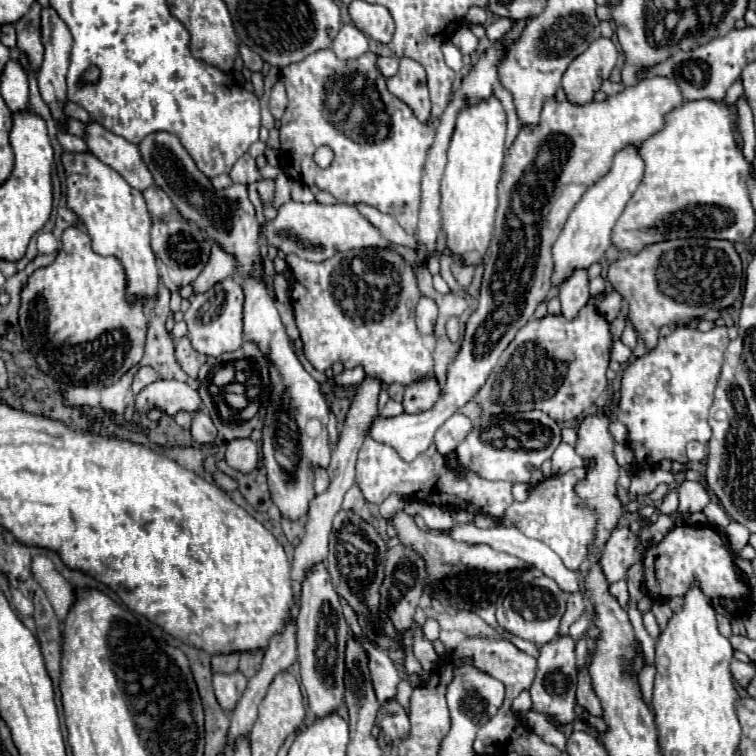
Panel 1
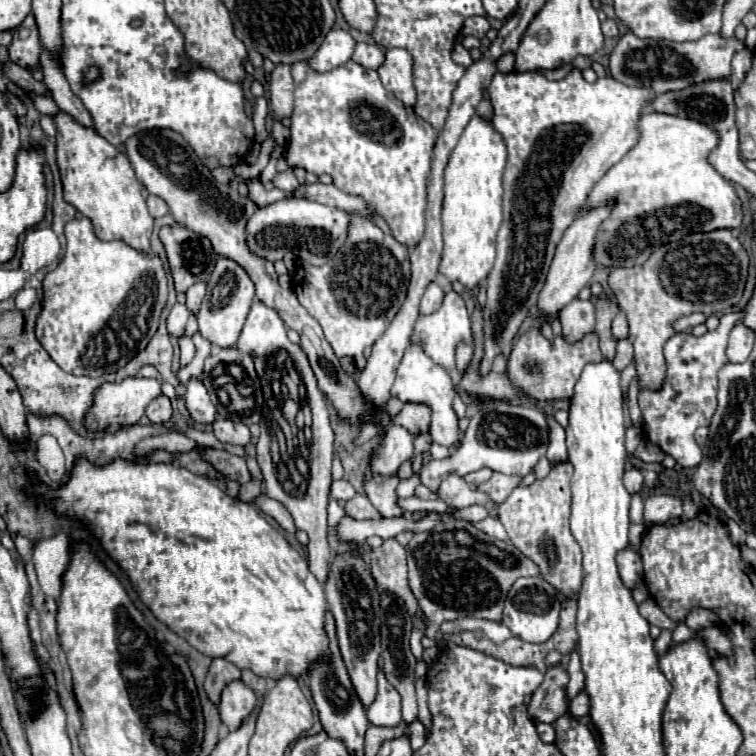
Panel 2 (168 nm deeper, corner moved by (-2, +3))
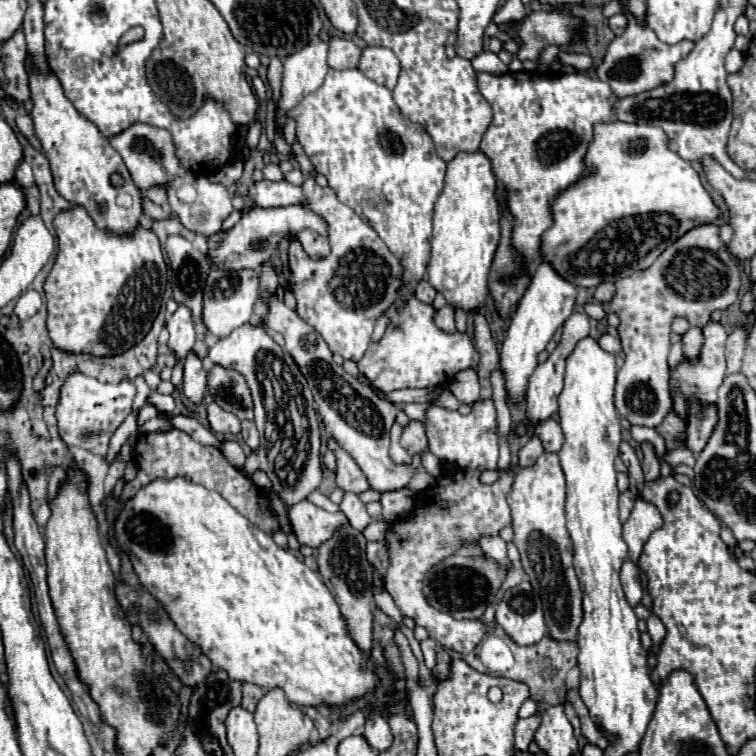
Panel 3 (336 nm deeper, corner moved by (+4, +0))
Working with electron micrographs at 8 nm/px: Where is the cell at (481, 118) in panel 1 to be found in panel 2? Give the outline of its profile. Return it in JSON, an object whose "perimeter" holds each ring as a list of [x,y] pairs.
{"perimeter":[[[462,132],[444,172],[444,254],[440,274],[476,288],[492,270],[496,232],[502,224],[502,174],[506,168],[506,142],[500,132]]]}

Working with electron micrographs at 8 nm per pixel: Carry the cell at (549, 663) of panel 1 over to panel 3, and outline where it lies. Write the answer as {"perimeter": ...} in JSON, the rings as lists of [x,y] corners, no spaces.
{"perimeter":[[[540,713],[528,719],[520,719],[514,729],[514,751],[528,751],[530,741],[534,739],[534,733],[540,725]]]}

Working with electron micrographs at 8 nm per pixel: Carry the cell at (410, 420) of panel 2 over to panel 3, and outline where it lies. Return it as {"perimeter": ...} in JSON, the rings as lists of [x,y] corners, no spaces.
{"perimeter":[[[410,421],[410,425],[404,427],[404,433],[402,433],[400,443],[402,443],[402,447],[404,447],[410,455],[422,453],[422,451],[428,447],[424,423],[420,423],[420,421]]]}

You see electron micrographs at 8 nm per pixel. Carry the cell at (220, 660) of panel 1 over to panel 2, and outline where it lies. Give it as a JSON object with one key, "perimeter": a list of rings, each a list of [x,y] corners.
{"perimeter":[[[214,658],[212,664],[210,664],[210,670],[208,670],[208,676],[206,676],[206,682],[204,682],[204,688],[208,692],[208,698],[218,704],[220,700],[220,694],[222,694],[222,688],[240,678],[240,668],[222,660],[222,658]]]}

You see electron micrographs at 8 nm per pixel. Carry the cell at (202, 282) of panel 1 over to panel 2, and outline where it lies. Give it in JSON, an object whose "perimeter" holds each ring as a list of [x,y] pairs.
{"perimeter":[[[198,282],[198,284],[188,288],[188,292],[186,292],[186,306],[188,306],[190,312],[194,312],[194,314],[198,312],[198,306],[200,306],[204,294],[206,294],[206,282]]]}

